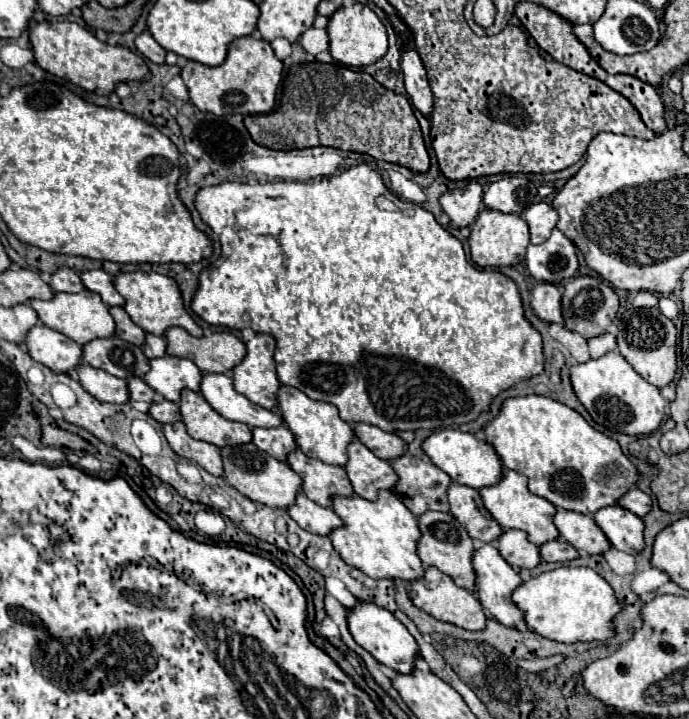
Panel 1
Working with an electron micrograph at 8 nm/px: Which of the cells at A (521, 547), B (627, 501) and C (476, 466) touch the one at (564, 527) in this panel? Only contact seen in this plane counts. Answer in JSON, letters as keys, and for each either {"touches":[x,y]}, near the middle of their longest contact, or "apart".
{"A":"apart","B":"apart","C":"apart"}

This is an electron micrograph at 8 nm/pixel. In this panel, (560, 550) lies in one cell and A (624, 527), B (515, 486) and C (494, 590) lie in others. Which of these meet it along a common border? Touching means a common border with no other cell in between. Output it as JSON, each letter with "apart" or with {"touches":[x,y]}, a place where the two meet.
{"A":"apart","B":{"touches":[549,541]},"C":"apart"}

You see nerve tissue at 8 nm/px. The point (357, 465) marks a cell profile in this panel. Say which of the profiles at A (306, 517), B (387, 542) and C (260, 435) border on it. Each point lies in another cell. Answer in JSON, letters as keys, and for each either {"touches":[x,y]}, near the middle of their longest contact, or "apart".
{"A":"apart","B":{"touches":[377,495]},"C":"apart"}

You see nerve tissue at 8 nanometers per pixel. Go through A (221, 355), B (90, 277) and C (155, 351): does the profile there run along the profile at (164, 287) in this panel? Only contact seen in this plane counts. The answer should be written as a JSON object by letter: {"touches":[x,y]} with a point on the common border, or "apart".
{"A":{"touches":[184,329]},"B":{"touches":[118,291]},"C":{"touches":[155,335]}}

